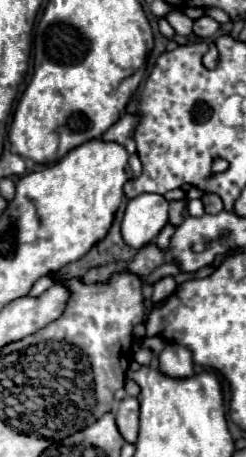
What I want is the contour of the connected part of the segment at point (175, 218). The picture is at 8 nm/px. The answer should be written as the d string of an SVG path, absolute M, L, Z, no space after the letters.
M189 191L187 193L187 197L185 199L181 199L181 201L171 201L169 203L169 223L171 225L181 225L183 223L183 219L185 219L185 205L187 205L187 201L193 197L193 191Z

